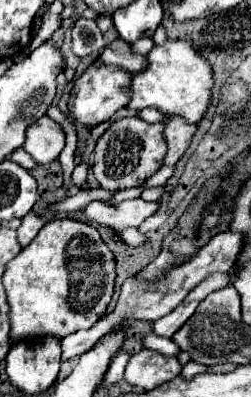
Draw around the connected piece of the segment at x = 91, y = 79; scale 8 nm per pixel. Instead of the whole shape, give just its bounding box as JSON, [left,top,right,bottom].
[69,61,131,127]

